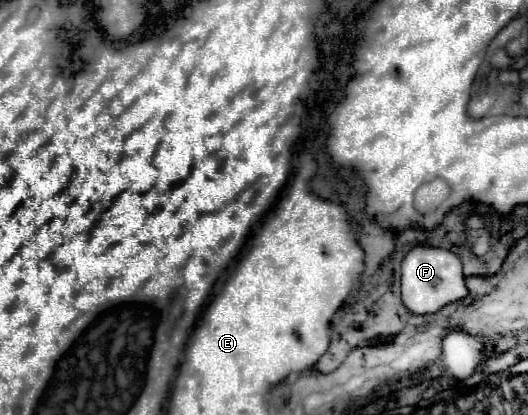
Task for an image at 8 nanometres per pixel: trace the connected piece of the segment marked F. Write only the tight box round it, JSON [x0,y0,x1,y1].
[401,246,467,314]

